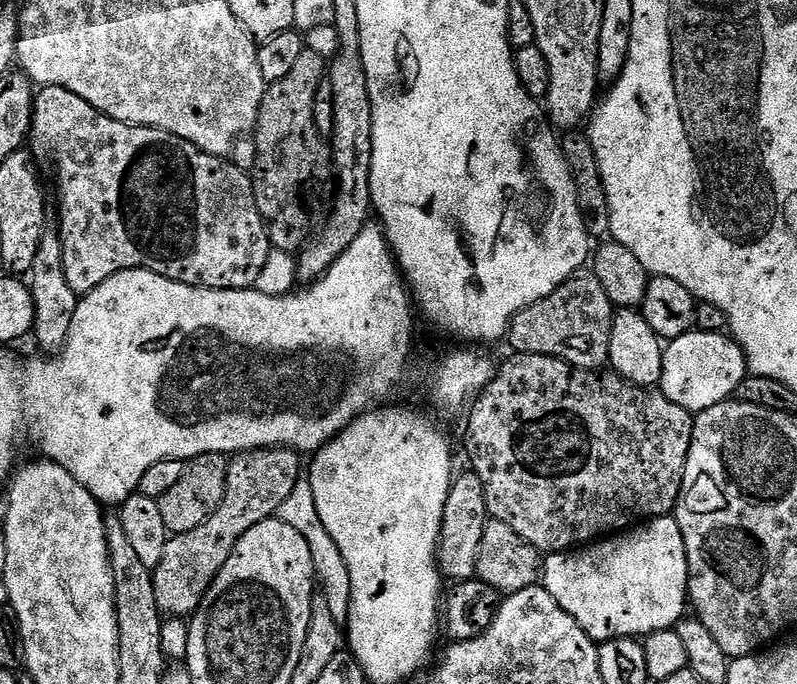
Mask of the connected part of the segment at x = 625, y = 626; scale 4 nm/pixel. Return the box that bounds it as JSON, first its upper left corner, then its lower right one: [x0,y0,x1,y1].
[542,515,690,642]

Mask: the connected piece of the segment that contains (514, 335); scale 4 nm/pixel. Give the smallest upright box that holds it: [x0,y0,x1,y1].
[510,270,614,370]

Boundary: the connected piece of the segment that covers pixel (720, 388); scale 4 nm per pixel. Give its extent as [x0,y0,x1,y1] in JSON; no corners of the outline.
[658,330,746,414]

